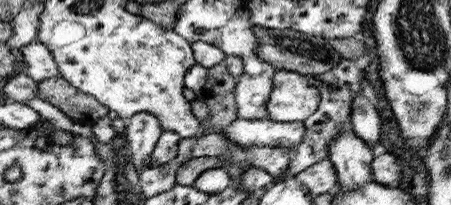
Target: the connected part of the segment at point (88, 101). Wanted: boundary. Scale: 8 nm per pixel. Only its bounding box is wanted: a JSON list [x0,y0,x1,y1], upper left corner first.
[38,75,110,126]

